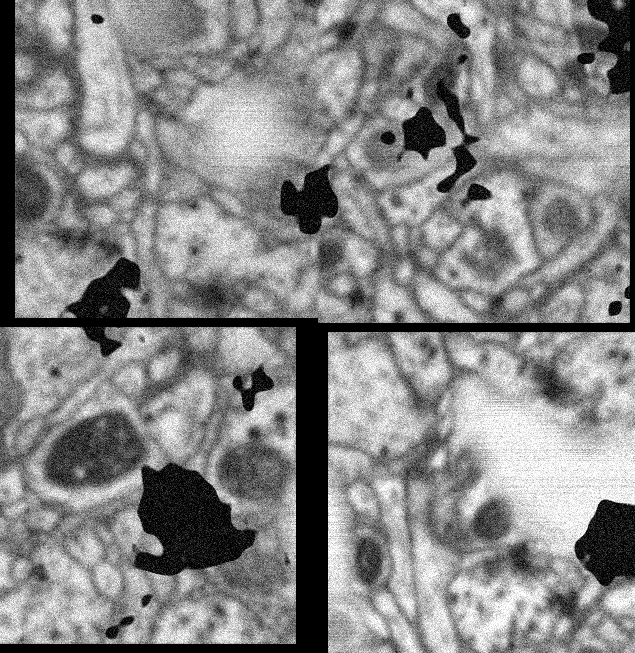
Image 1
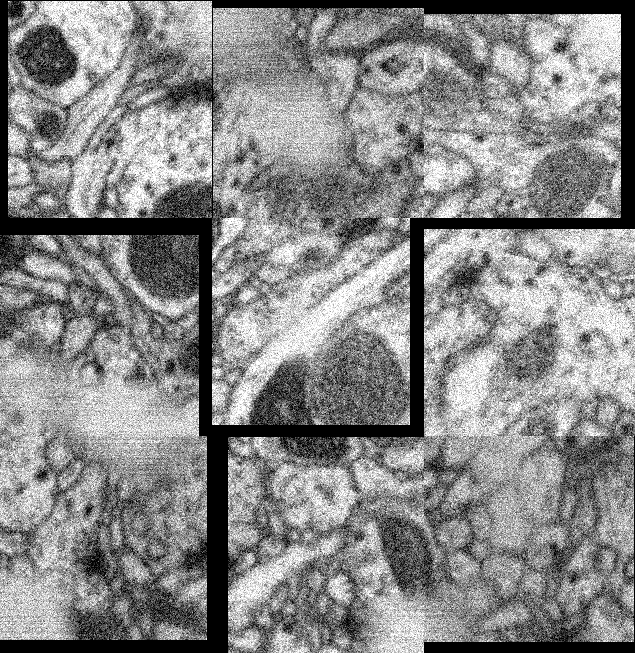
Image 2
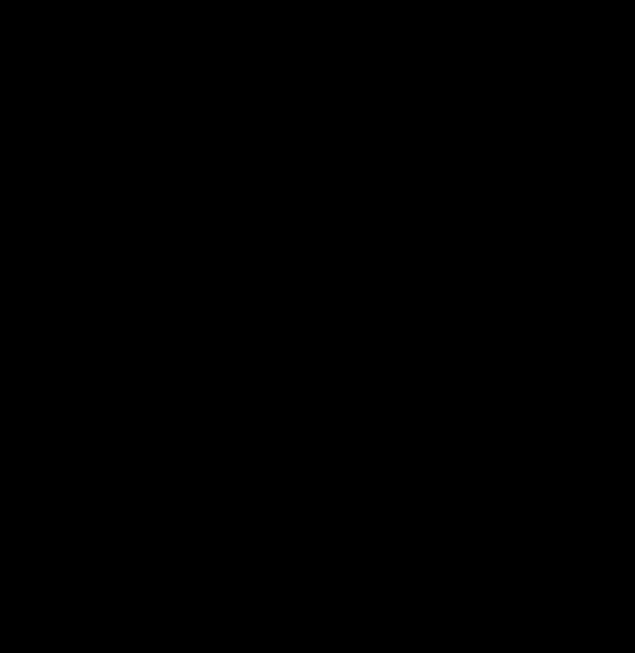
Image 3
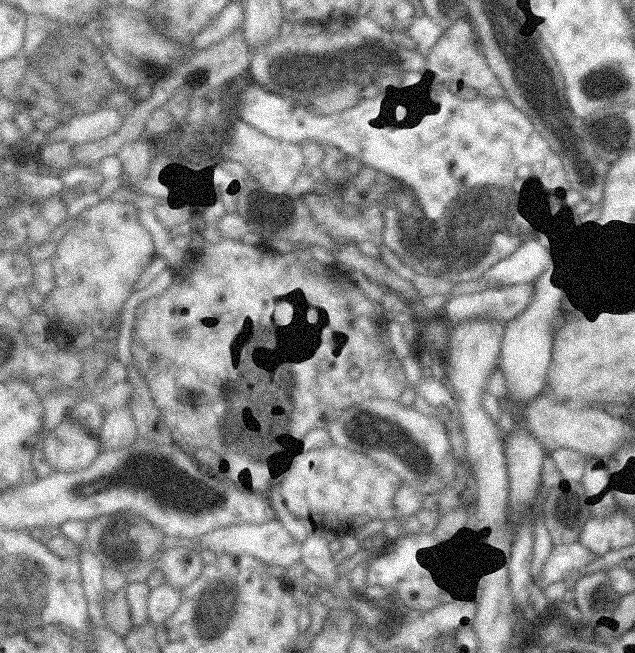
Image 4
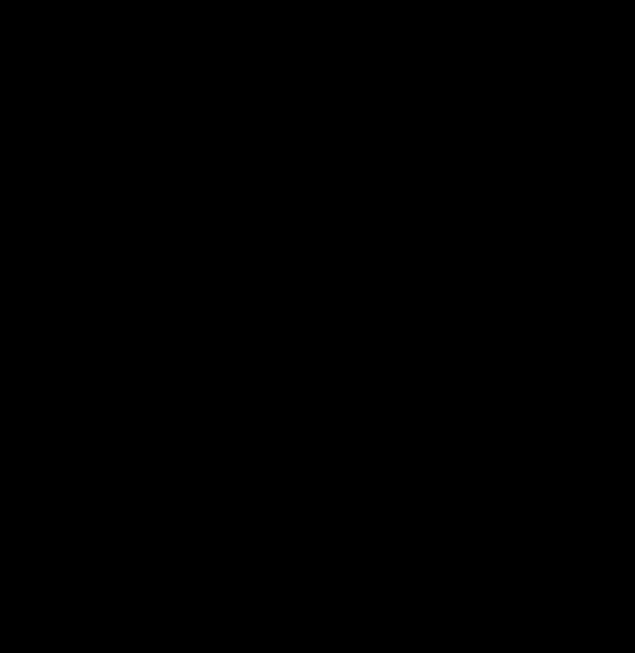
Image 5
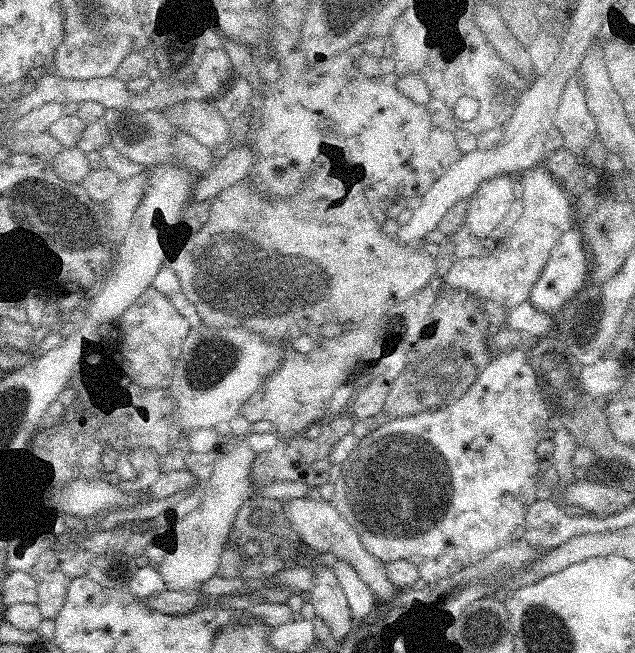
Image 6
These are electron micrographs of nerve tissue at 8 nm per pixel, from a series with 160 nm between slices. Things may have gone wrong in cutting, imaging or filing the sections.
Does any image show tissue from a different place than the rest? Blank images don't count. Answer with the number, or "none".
none

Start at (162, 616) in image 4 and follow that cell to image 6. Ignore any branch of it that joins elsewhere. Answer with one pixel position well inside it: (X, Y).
(71, 165)

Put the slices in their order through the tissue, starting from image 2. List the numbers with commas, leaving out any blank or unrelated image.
2, 6, 4, 1

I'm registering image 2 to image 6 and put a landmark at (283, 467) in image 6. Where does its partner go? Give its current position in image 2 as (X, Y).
(178, 365)

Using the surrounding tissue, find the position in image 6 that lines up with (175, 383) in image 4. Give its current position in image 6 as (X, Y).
(272, 200)

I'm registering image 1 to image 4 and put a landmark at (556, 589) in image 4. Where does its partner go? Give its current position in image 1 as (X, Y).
(379, 614)

